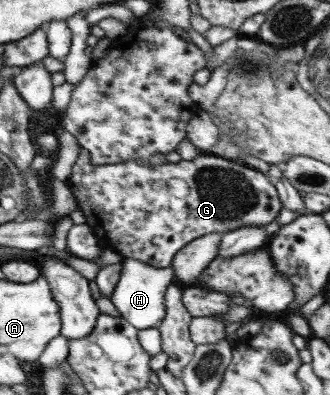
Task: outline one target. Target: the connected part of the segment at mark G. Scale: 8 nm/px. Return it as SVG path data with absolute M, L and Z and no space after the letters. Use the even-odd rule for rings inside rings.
M83 147L73 165L72 174L65 181L73 192L78 207L83 211L87 225L98 239L124 258L138 259L159 269L169 267L175 254L190 241L213 233L225 233L243 226L266 226L275 220L282 203L273 180L268 174L249 168L242 162L215 155L200 154L193 160L167 162L154 167L138 161L123 161L116 164L93 165L90 153ZM171 179L187 179L187 197L175 197L169 189Z

